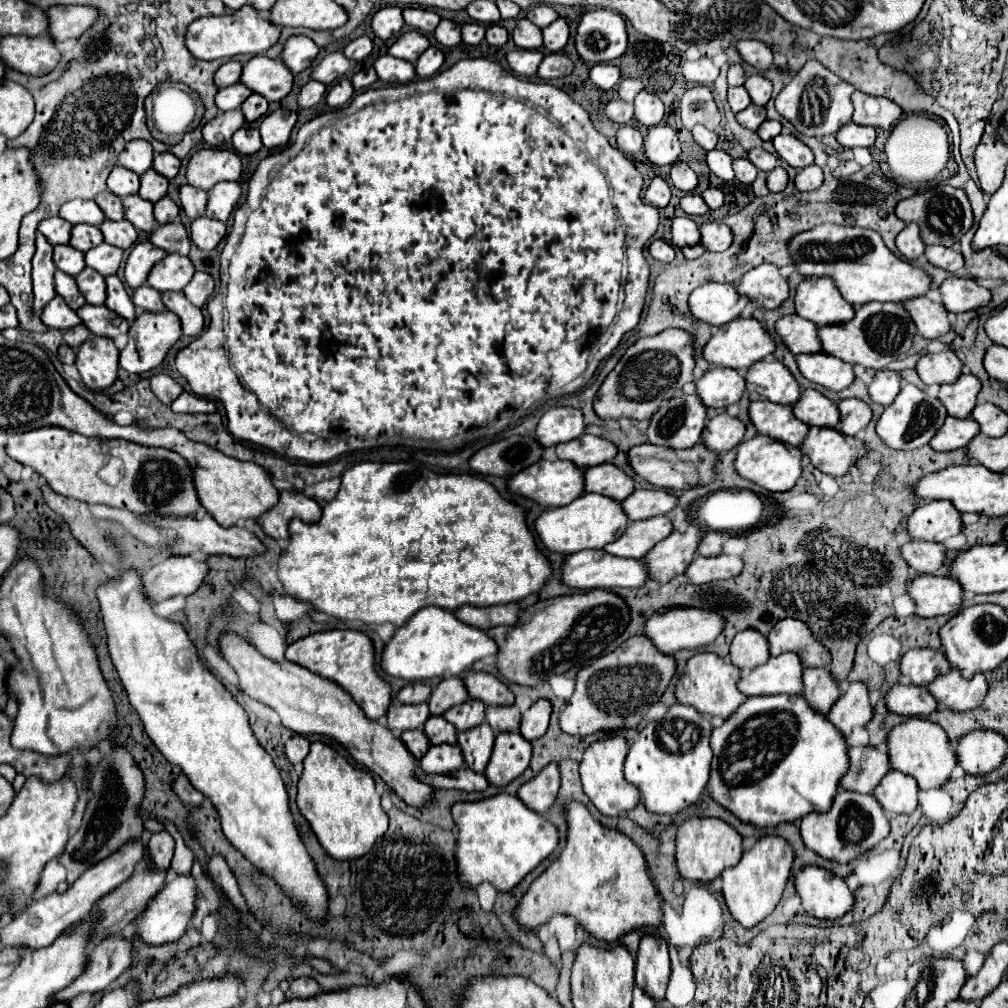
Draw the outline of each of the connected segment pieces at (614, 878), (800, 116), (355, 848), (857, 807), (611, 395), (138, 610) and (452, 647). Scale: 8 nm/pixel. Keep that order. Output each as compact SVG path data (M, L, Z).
M582 803L568 805L568 841L554 861L522 897L516 919L526 929L538 929L552 915L572 915L588 933L608 943L640 927L658 927L662 911L648 875L642 849L624 833L598 823Z
M808 61L794 79L778 93L776 97L776 111L788 119L802 135L828 135L836 133L842 125L846 125L852 119L852 95L854 87L840 77L836 77L832 71L828 71L818 61Z
M314 741L304 759L296 803L320 845L334 859L362 857L388 829L388 815L380 807L380 795L376 793L372 775L368 775L366 769L352 765L334 747L322 741Z
M838 789L832 809L828 813L810 813L808 817L804 817L800 823L800 833L806 847L820 857L848 863L880 843L890 833L890 821L880 809L880 803L872 797L872 793L864 795L848 789Z
M664 329L664 333L654 337L638 339L604 379L600 389L602 395L598 391L594 409L604 419L618 419L622 415L636 421L648 419L662 399L672 399L674 391L680 391L684 383L694 381L694 365L694 341L684 329Z
M138 567L118 569L120 575L108 577L106 583L96 587L96 597L100 603L100 613L106 629L106 643L114 667L128 691L132 707L138 711L146 733L158 747L158 751L174 765L178 765L190 779L190 783L204 793L220 813L224 835L232 845L250 859L260 871L276 879L276 883L300 903L308 917L320 921L326 917L328 893L320 877L316 875L314 863L306 853L296 823L288 807L288 793L282 783L280 771L272 763L270 755L258 745L256 737L248 727L248 717L244 709L234 701L234 697L224 689L224 685L204 669L196 647L186 633L184 625L170 621L154 613L154 603L144 593L144 581Z
M426 607L420 609L406 625L402 625L388 641L382 653L382 667L392 677L400 677L406 681L424 681L442 677L444 671L460 675L472 663L492 655L496 655L496 643L492 641L492 637L488 637L486 631L462 623L454 615L454 611Z

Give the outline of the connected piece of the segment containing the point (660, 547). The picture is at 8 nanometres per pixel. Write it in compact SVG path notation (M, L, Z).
M692 521L684 533L674 531L670 537L660 541L652 553L648 553L646 565L650 579L668 583L676 575L684 573L692 559L698 555L698 545L704 537L704 531Z

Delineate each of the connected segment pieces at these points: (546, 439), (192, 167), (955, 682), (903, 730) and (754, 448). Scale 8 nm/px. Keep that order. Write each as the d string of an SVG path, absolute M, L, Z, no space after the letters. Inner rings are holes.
M554 407L550 409L536 427L536 439L544 447L552 447L584 433L584 415L574 407Z
M206 147L190 157L186 179L198 189L210 189L218 181L238 181L240 177L240 157L232 149Z
M950 669L948 675L940 675L928 685L928 691L936 697L940 707L952 711L968 711L976 709L980 701L984 701L984 693L988 693L988 681L984 673L974 673L966 679L956 669Z
M912 717L906 723L900 723L890 731L888 743L890 743L892 769L912 775L918 781L920 789L942 787L950 779L950 773L956 767L956 751L950 745L948 735L944 733L944 729L940 729L940 725L936 725L932 721Z
M756 435L738 445L736 469L744 479L754 481L768 491L788 491L802 475L802 451L798 447L784 445L782 441L772 441L772 437Z

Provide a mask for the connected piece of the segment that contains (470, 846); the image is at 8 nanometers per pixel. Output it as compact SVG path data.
M498 793L474 803L456 803L452 805L452 817L460 831L456 845L460 879L470 887L490 881L498 891L510 891L560 843L558 827L552 825L552 821L508 793Z

